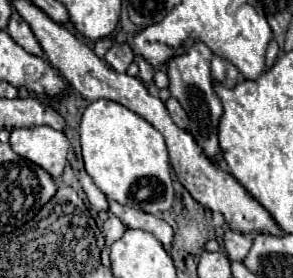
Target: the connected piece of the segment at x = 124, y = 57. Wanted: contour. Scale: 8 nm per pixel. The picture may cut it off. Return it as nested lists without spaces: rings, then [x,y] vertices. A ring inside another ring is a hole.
[[[115,43],[107,53],[105,53],[105,61],[117,71],[117,73],[125,73],[127,67],[133,63],[135,55],[131,51],[131,47],[127,43]]]

